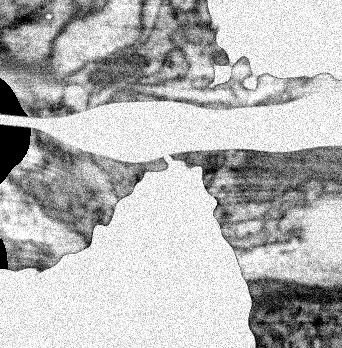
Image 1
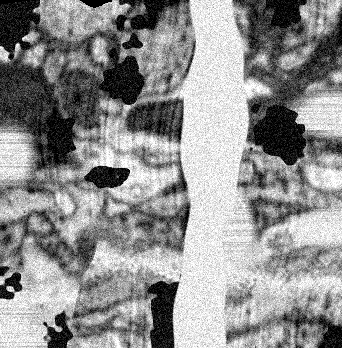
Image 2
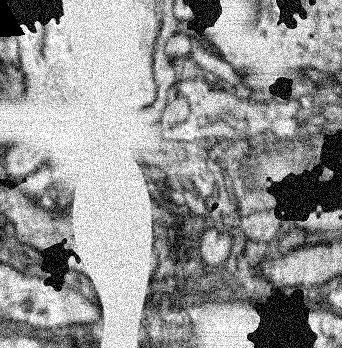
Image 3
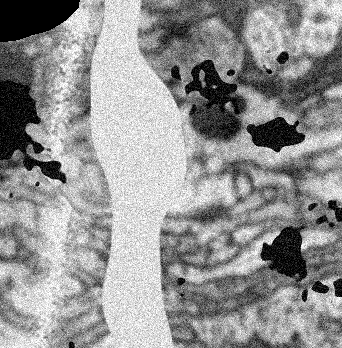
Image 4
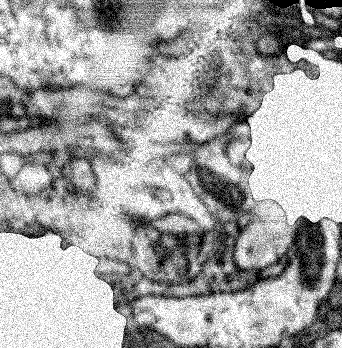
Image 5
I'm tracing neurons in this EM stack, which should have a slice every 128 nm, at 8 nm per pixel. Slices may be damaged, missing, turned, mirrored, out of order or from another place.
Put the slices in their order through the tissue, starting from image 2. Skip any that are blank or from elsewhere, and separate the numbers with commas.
2, 4, 5, 1, 3

